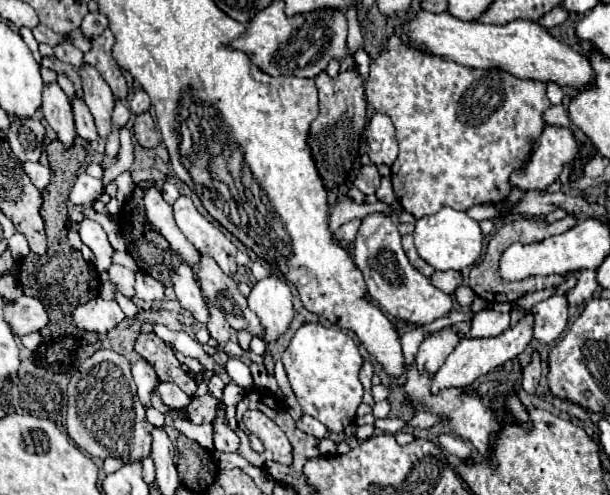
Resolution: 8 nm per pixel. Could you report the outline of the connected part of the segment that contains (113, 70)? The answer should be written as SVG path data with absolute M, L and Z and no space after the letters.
M107 28L103 34L99 34L97 38L91 40L91 50L85 52L83 62L97 68L101 72L101 76L105 78L105 82L111 86L113 94L119 100L125 100L129 96L129 86L127 86L127 80L125 80L121 68L115 64L115 60L111 56L113 42L115 42L115 38L113 38L111 30Z

